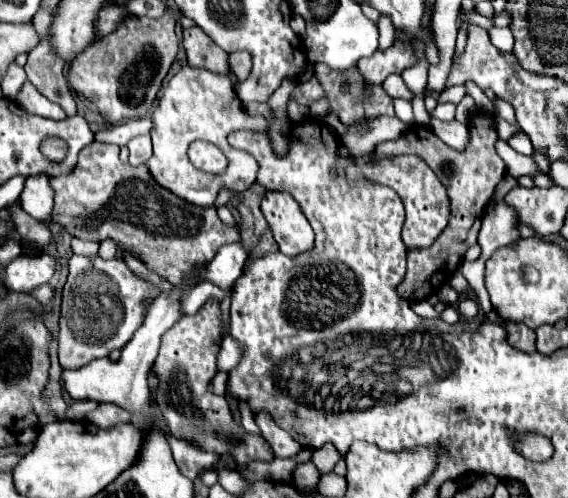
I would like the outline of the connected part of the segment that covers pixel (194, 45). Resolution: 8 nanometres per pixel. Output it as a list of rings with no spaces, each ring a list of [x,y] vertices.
[[[189,28],[183,32],[183,48],[187,54],[187,62],[191,66],[203,66],[211,72],[221,72],[233,78],[233,84],[237,86],[237,78],[229,72],[227,66],[227,52],[221,52],[199,28]]]

